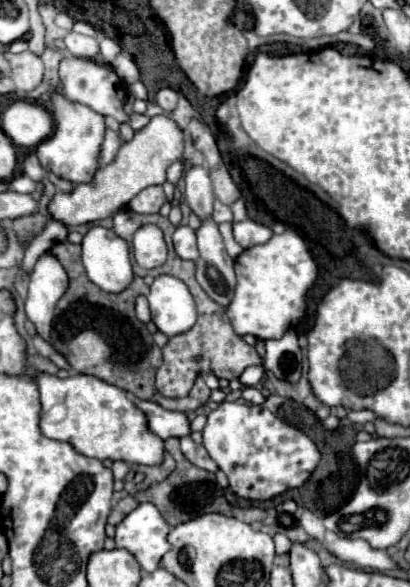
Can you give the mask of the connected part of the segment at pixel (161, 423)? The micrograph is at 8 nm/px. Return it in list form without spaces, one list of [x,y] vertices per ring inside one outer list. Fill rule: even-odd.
[[[140,400],[136,404],[144,412],[150,432],[154,432],[158,438],[162,438],[162,440],[166,440],[170,436],[182,438],[182,436],[190,434],[190,424],[188,424],[186,414],[170,412],[170,410],[162,408],[160,404],[154,404],[148,400]]]

